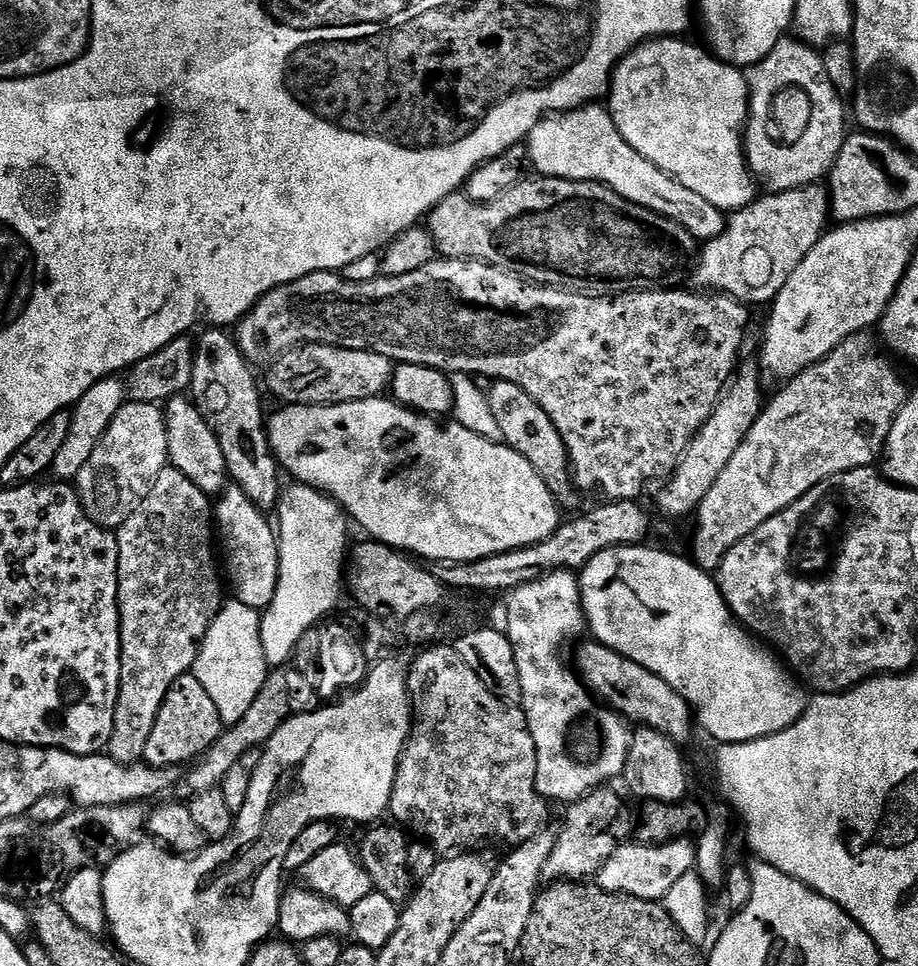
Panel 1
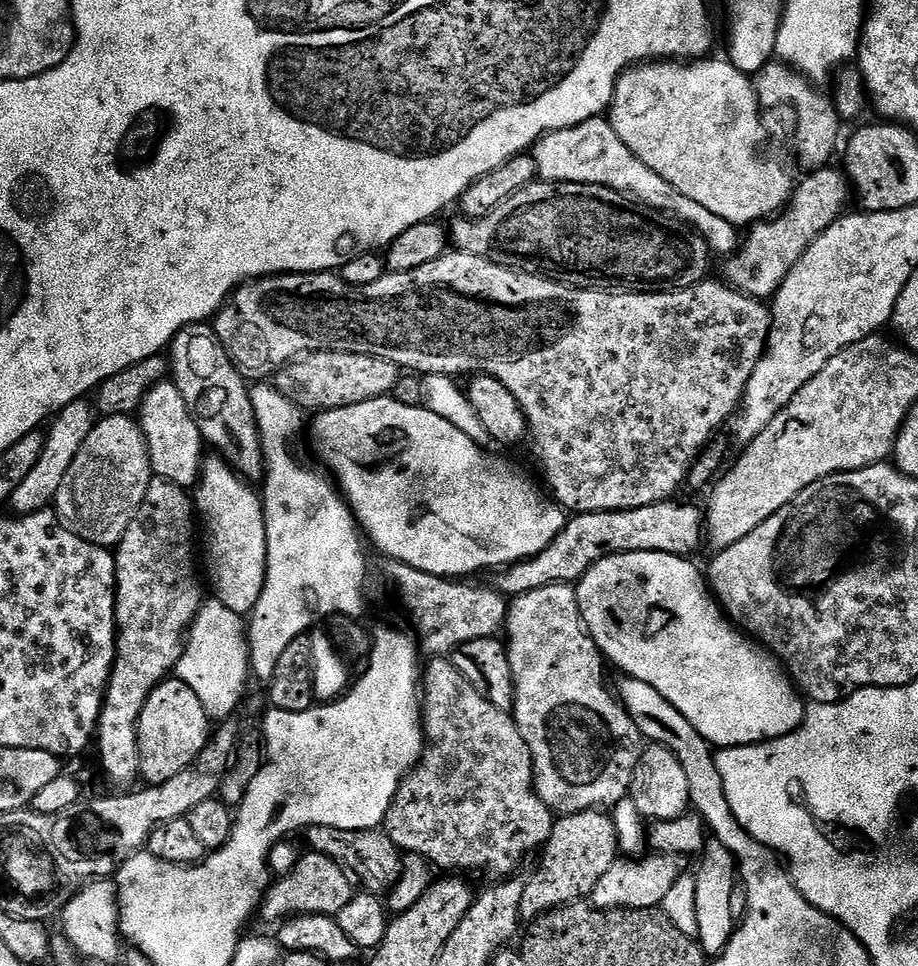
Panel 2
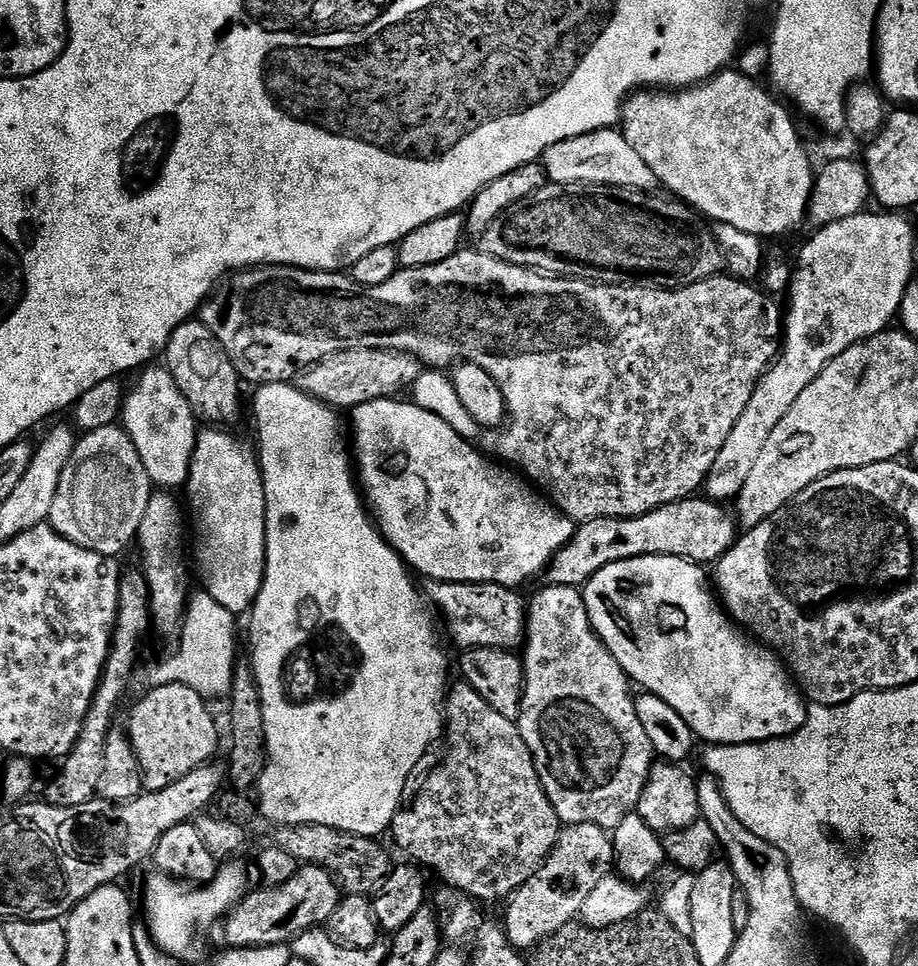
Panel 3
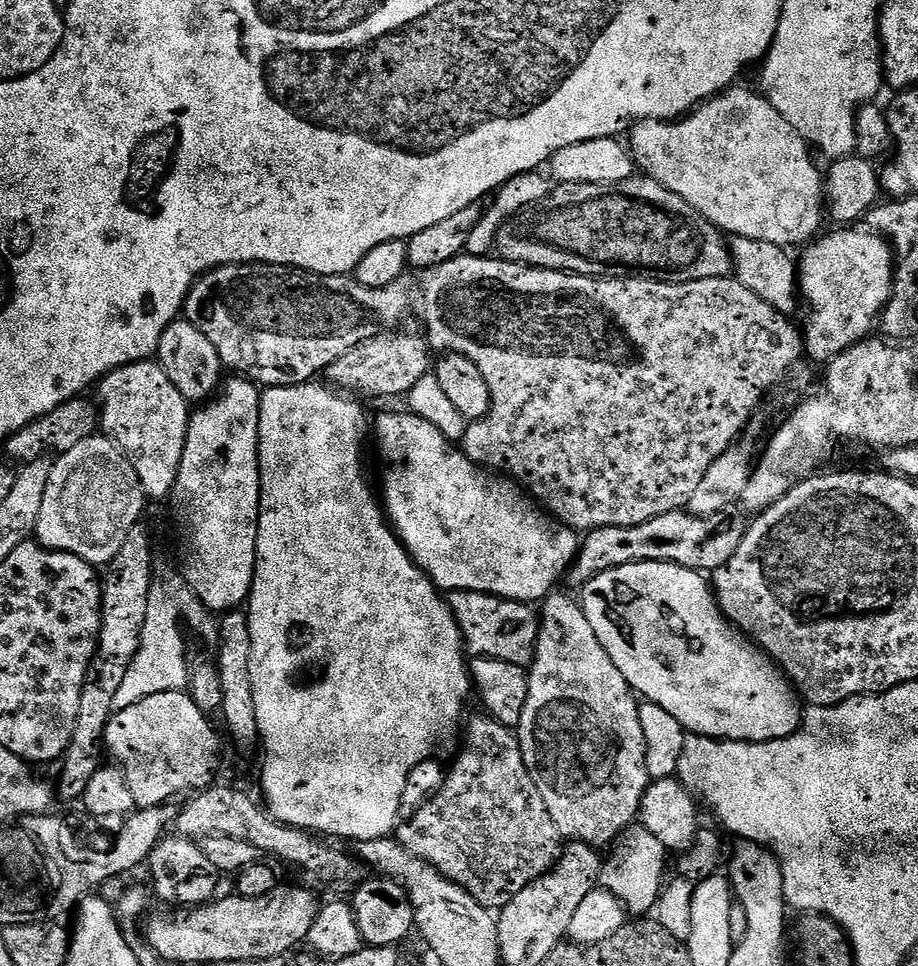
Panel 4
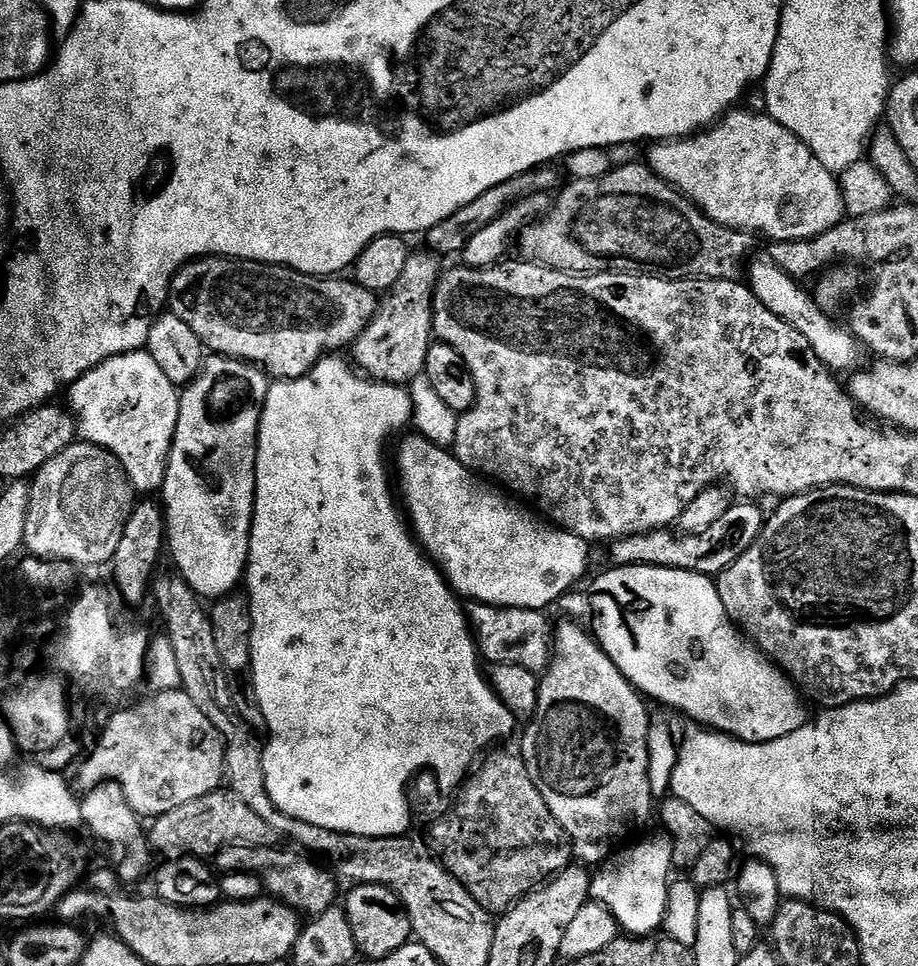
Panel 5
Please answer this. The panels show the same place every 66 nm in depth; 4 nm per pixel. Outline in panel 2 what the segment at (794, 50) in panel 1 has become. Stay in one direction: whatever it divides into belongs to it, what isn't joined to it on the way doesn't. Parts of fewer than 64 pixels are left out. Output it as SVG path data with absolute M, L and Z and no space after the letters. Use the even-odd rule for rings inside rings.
M773 62L755 73L754 83L761 105L768 108L792 108L796 115L796 156L808 170L825 167L836 148L842 121L835 103L819 92L817 85L788 63Z

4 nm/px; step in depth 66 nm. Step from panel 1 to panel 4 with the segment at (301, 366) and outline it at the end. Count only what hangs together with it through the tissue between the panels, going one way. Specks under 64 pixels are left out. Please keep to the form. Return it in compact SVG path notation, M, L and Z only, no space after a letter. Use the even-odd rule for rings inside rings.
M386 332L358 345L354 350L342 354L326 369L326 376L333 380L337 389L357 397L400 396L407 397L422 378L430 372L430 349L423 335L400 336Z

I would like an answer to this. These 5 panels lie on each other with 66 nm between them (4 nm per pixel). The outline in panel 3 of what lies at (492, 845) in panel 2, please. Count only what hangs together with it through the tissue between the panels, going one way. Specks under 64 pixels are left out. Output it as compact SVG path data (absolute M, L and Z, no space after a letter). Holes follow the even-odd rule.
M467 682L459 683L453 683L449 687L448 695L444 701L446 741L448 740L448 753L444 756L444 764L438 765L425 778L424 789L413 798L412 805L409 808L407 805L403 810L396 813L396 816L392 819L390 837L392 836L393 842L406 855L413 856L417 860L413 860L417 865L423 866L429 873L431 873L430 871L437 872L450 887L464 892L460 894L465 897L476 902L481 902L480 900L502 900L504 902L511 898L522 886L526 886L526 882L530 882L530 878L534 878L534 874L538 874L538 870L544 865L544 859L550 854L550 850L554 850L554 846L558 842L562 825L554 806L550 802L550 798L546 798L546 790L538 778L536 763L522 738L519 723L510 718L502 718L502 714L498 714L498 710L494 710L494 706L490 706L490 702L486 702L486 698L482 698L482 694L478 694L478 690L471 688Z

